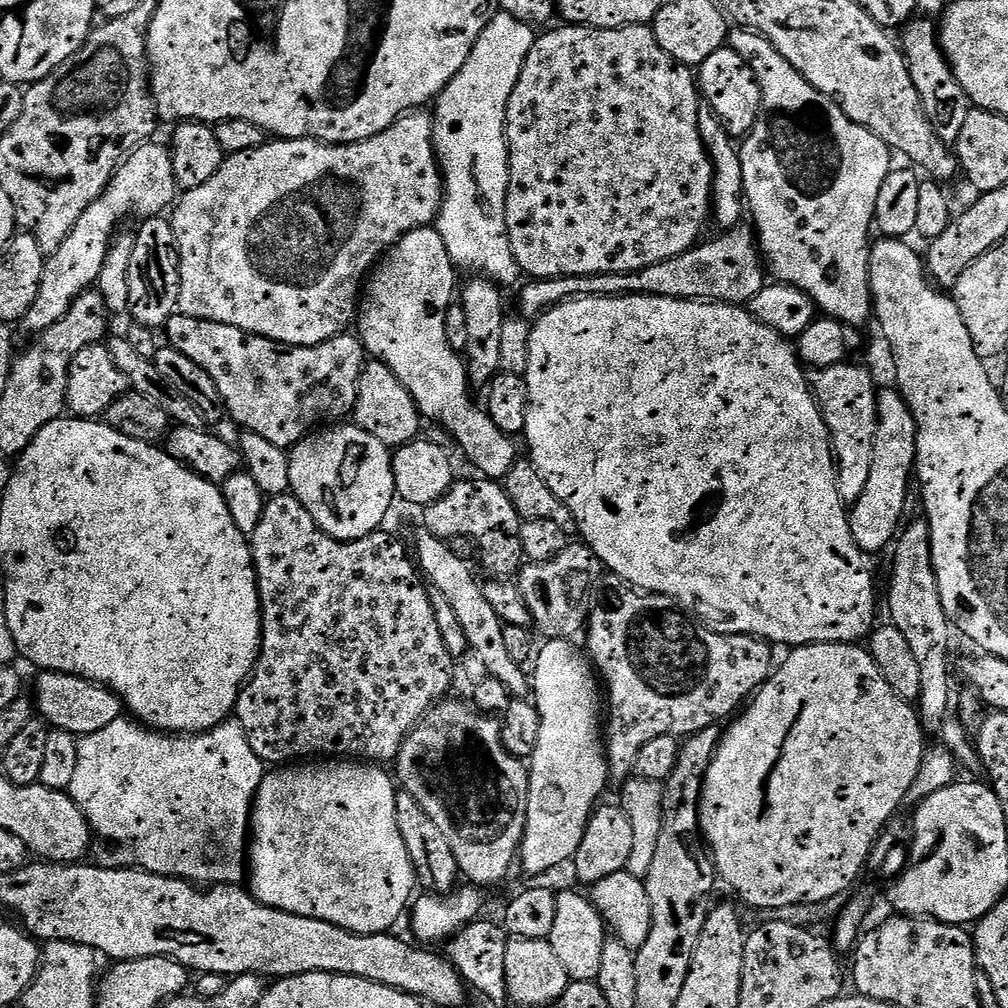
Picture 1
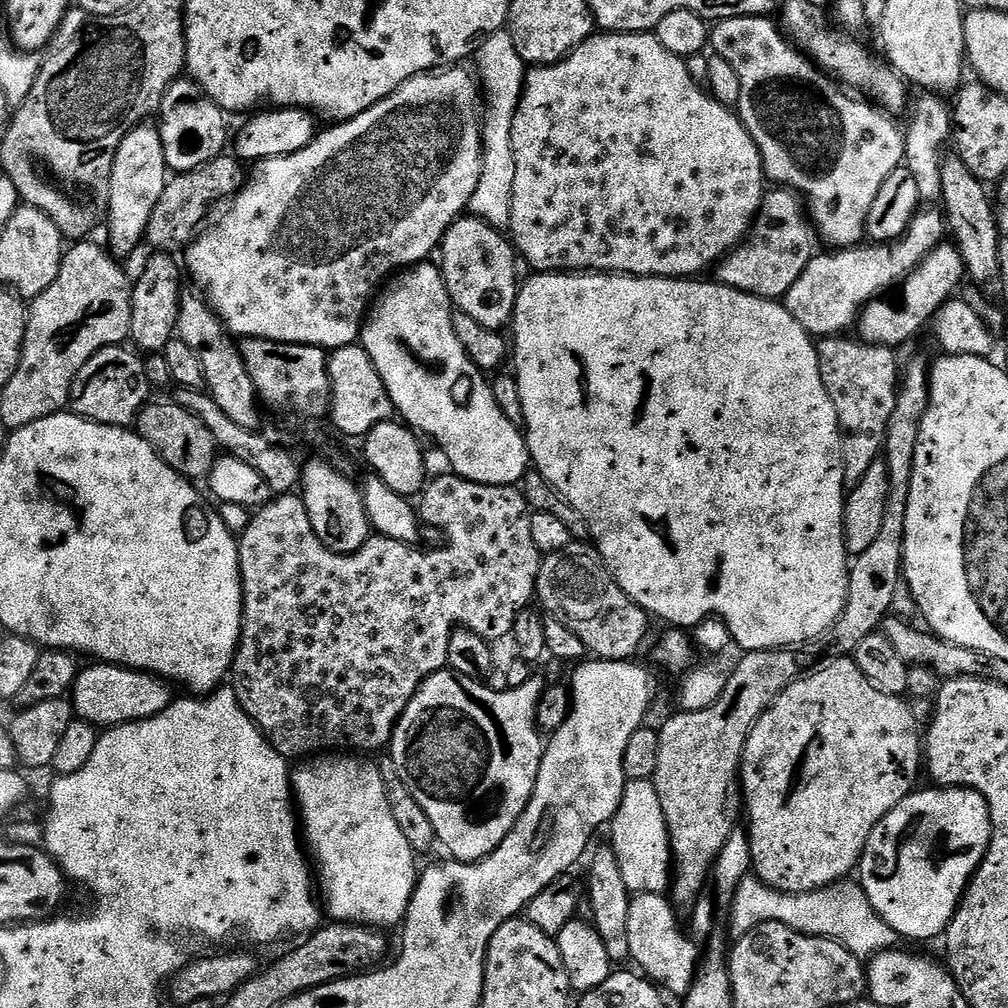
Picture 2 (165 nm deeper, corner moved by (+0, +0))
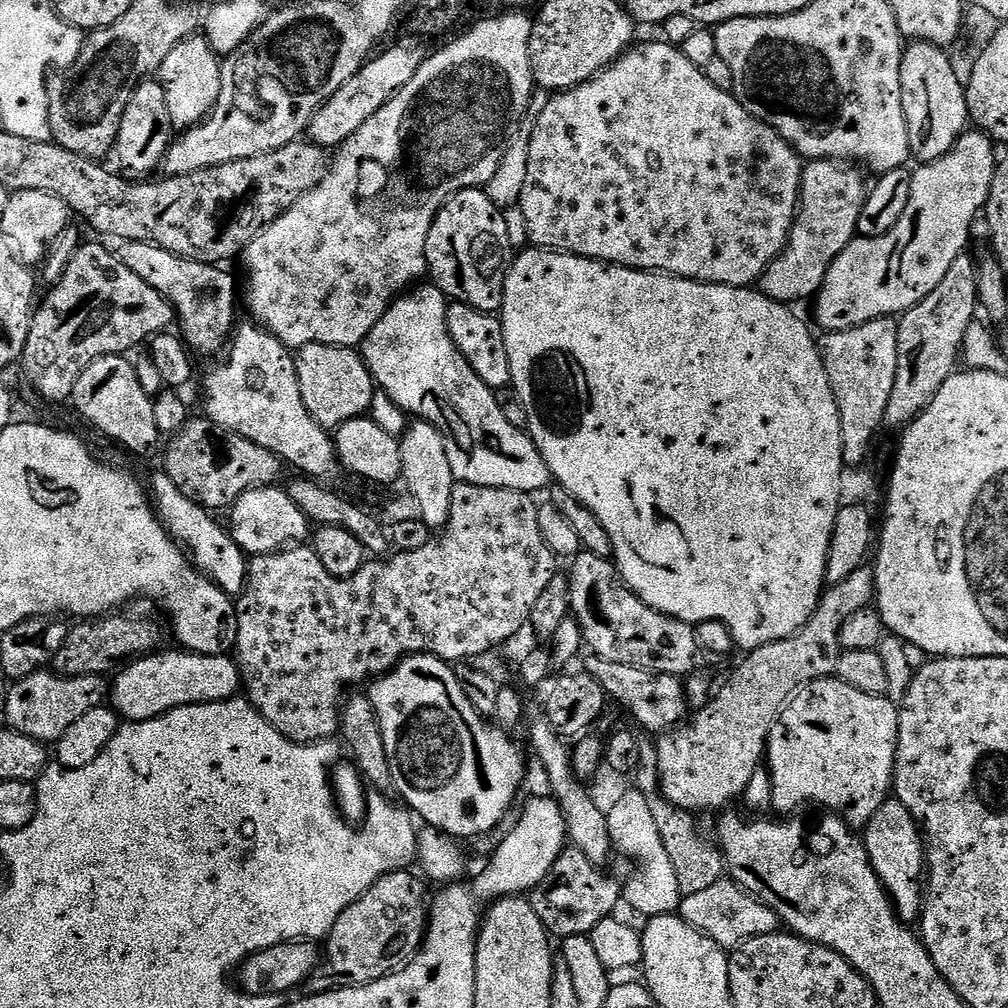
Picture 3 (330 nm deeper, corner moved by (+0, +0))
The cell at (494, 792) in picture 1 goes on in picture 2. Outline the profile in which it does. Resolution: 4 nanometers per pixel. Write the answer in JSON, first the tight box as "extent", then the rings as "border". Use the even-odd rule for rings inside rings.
{"extent":[390,670,546,862],"border":[[[451,670],[435,672],[430,674],[430,678],[426,678],[422,682],[422,686],[406,706],[400,720],[397,721],[390,745],[390,753],[392,752],[391,767],[395,768],[398,778],[402,778],[406,790],[414,798],[414,802],[418,802],[418,806],[422,806],[422,810],[426,810],[426,818],[430,818],[430,822],[434,826],[437,841],[441,845],[444,843],[444,848],[448,851],[447,855],[451,859],[461,862],[485,860],[512,833],[512,828],[518,822],[518,818],[526,810],[526,806],[534,794],[534,786],[540,769],[540,759],[544,756],[546,747],[542,733],[536,727],[536,707],[542,698],[545,687],[545,681],[542,682],[539,678],[533,678],[517,688],[509,687],[505,692],[495,692],[488,688],[487,683],[471,680],[457,672]]]}

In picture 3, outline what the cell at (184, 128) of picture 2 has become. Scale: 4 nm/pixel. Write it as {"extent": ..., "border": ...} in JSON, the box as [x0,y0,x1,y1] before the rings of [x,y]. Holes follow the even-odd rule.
{"extent":[158,34,222,129],"border":[[[200,34],[178,42],[178,46],[170,50],[166,62],[162,62],[158,79],[166,94],[166,110],[170,110],[173,129],[195,128],[212,113],[212,108],[218,102],[218,94],[222,90],[221,63],[221,57],[217,56],[207,39]]]}

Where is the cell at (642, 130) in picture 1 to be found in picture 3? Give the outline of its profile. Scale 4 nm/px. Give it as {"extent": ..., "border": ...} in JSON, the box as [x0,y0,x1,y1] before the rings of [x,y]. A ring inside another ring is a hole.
{"extent":[518,43,802,288],"border":[[[637,43],[594,78],[567,88],[565,92],[555,93],[552,101],[537,114],[532,137],[526,141],[528,173],[518,203],[518,211],[524,215],[524,228],[532,239],[529,241],[537,248],[547,248],[549,252],[585,256],[601,260],[604,264],[616,264],[619,268],[636,268],[639,272],[681,276],[687,280],[698,280],[701,284],[721,284],[731,288],[755,285],[770,262],[774,262],[774,258],[778,258],[788,245],[788,235],[796,221],[800,203],[802,158],[773,128],[751,116],[731,92],[718,90],[703,68],[694,66],[694,62],[690,62],[677,45],[659,43]]]}

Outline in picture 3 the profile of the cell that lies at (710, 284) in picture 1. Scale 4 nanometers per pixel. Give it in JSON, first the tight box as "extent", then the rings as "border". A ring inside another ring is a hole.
{"extent":[758,160,870,306],"border":[[[809,160],[803,165],[800,203],[796,210],[796,221],[788,235],[788,245],[778,258],[774,258],[774,262],[770,262],[758,281],[758,290],[767,300],[796,306],[799,300],[811,301],[820,291],[822,282],[826,282],[826,274],[830,274],[830,266],[834,266],[834,258],[838,258],[838,254],[842,254],[842,250],[846,250],[846,246],[857,239],[858,214],[862,214],[862,206],[870,191],[869,181],[864,181],[863,171],[865,169],[855,163],[839,160]]]}

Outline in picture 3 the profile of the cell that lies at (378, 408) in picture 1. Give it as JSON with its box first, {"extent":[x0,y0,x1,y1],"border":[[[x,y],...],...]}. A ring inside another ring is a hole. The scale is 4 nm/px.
{"extent":[295,344,374,430],"border":[[[311,344],[295,353],[296,369],[298,370],[298,386],[302,390],[302,402],[306,402],[306,410],[310,410],[310,418],[322,427],[335,430],[346,422],[359,420],[372,404],[374,381],[370,370],[364,365],[363,355],[356,348],[339,348],[329,344]]]}

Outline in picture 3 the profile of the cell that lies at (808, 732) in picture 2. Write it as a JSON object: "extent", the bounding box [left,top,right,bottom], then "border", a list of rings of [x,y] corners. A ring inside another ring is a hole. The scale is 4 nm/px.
{"extent":[766,678,900,829],"border":[[[838,678],[826,680],[813,680],[807,688],[800,689],[795,698],[784,708],[784,712],[776,721],[772,732],[768,735],[768,751],[766,753],[766,767],[768,773],[772,775],[774,782],[774,798],[772,799],[772,812],[776,814],[792,814],[805,806],[819,806],[821,809],[835,812],[841,816],[853,829],[863,829],[874,818],[876,811],[890,799],[890,793],[894,785],[892,775],[896,769],[896,747],[898,746],[898,718],[900,710],[897,705],[888,700],[887,696],[871,696],[862,694],[862,690],[854,690],[854,686],[846,686]]]}

